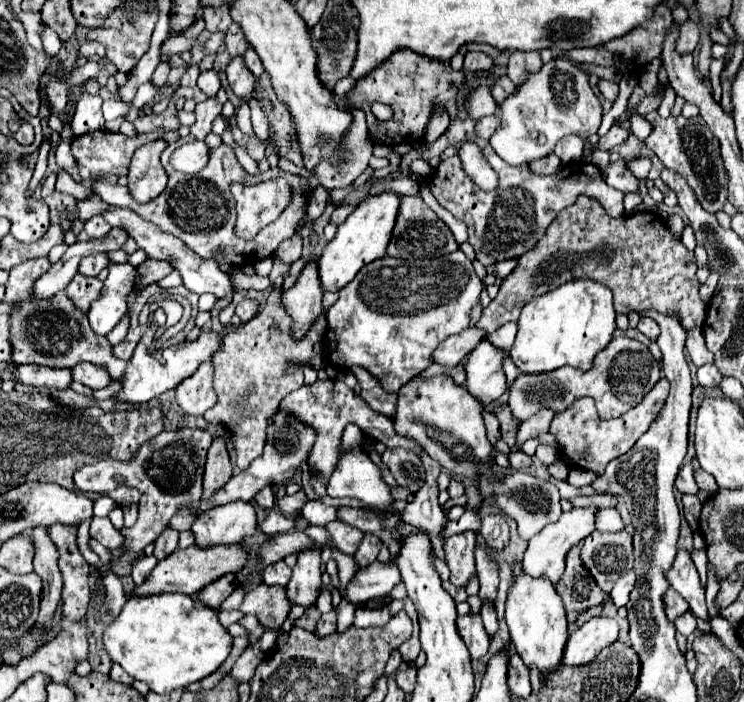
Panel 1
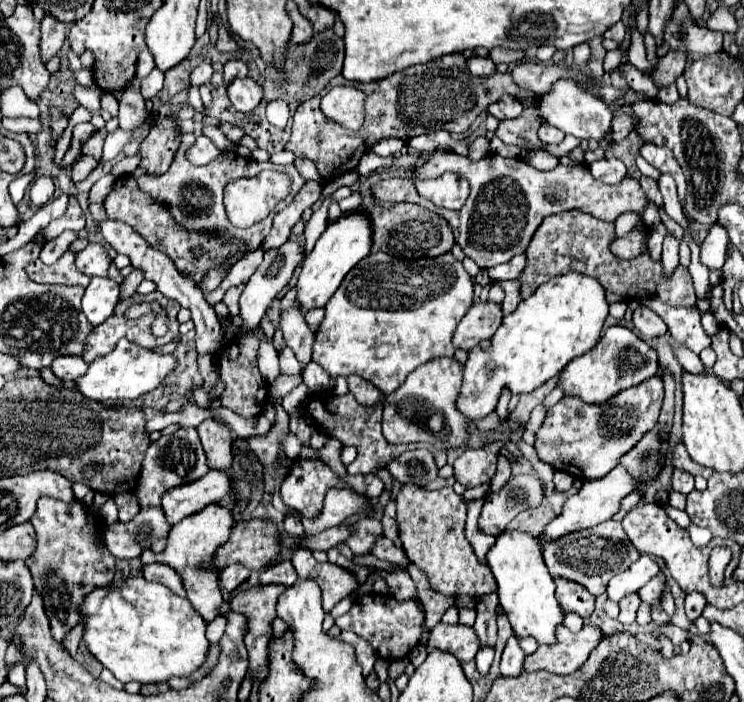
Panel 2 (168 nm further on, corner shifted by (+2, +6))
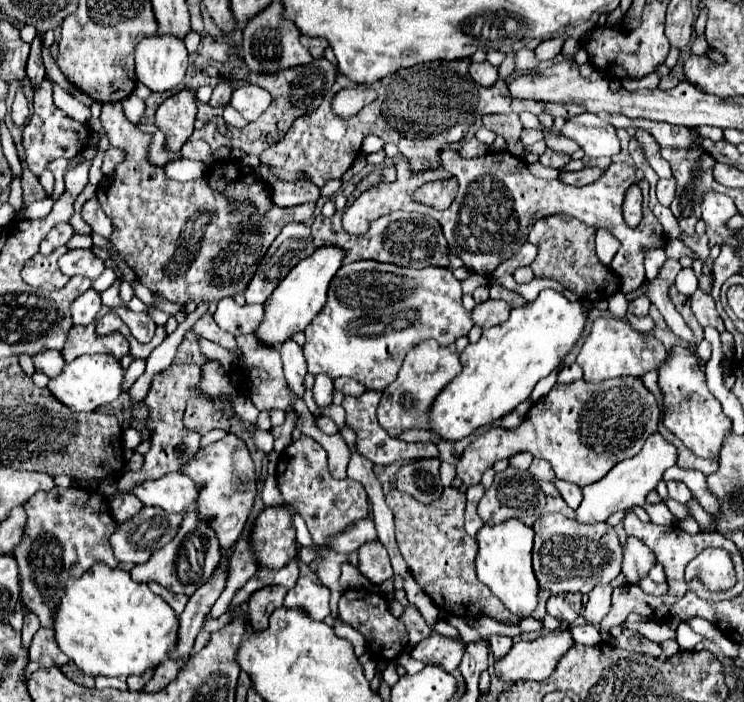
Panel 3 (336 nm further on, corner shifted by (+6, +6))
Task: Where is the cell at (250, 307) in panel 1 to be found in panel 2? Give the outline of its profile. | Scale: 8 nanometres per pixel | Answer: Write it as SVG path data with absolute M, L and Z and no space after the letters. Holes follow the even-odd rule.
M288 240L286 244L278 246L278 248L270 248L264 252L264 262L260 264L260 268L254 272L254 276L248 280L248 284L244 286L244 292L240 296L240 318L242 318L242 328L256 328L266 312L266 308L270 306L272 298L276 294L280 294L280 290L288 284L288 280L292 278L292 272L296 268L296 264L302 260L302 246L294 240Z

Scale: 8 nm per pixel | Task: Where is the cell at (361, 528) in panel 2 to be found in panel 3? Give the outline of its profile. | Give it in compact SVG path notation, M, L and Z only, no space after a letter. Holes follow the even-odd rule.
M370 542L370 546L362 546L362 550L358 550L358 556L360 556L358 570L372 584L380 586L382 582L394 576L388 552L380 542Z

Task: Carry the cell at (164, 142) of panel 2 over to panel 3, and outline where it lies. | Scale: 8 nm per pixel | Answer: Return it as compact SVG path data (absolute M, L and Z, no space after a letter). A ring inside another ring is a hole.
M182 90L164 100L156 112L156 126L166 136L166 148L180 152L182 144L194 130L196 120L196 90Z

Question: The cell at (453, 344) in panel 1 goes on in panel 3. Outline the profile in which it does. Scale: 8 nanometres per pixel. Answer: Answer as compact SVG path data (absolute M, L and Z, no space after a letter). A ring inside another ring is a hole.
M486 300L484 304L478 304L472 310L472 318L474 318L476 326L490 328L490 326L504 322L508 318L510 310L512 310L512 306L506 300Z

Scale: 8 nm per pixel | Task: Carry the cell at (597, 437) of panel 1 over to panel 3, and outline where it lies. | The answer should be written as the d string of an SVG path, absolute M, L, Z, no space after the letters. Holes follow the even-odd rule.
M622 376L602 382L556 384L542 400L532 404L518 428L490 428L480 434L458 460L458 476L466 486L474 486L494 462L518 452L530 452L534 458L548 460L556 478L584 488L604 478L618 462L636 456L646 438L658 432L658 420L658 402L642 386L640 378Z

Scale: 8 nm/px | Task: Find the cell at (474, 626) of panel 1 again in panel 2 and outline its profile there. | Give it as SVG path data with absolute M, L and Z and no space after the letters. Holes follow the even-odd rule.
M438 622L430 632L428 646L450 650L460 662L470 662L476 658L476 652L480 650L480 640L472 626L460 622L458 624Z

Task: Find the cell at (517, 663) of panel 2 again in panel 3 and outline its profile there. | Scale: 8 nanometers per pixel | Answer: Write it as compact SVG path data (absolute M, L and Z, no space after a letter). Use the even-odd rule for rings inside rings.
M490 636L488 642L490 642L490 650L492 650L492 654L494 654L496 660L502 654L506 654L506 650L510 650L510 644L514 644L512 638L508 638L508 636Z

